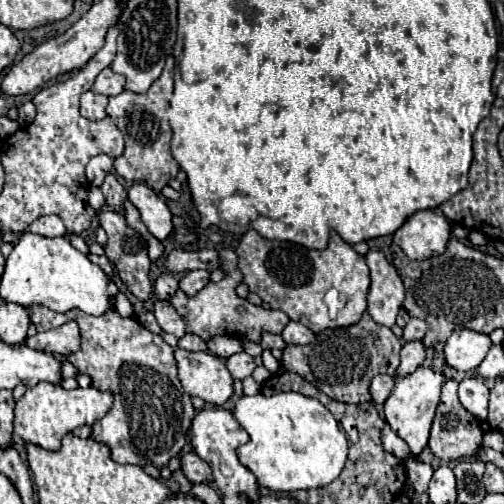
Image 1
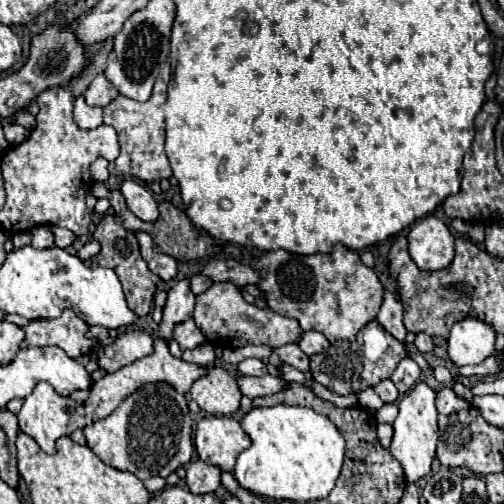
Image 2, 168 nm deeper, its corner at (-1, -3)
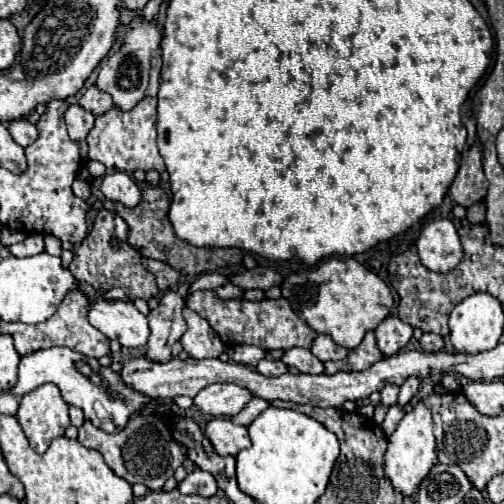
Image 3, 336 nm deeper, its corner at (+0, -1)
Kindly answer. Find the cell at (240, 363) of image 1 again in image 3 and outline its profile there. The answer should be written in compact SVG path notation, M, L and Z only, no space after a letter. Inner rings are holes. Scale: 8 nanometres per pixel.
M260 360L256 370L264 376L282 376L288 372L288 366L282 362L282 360Z

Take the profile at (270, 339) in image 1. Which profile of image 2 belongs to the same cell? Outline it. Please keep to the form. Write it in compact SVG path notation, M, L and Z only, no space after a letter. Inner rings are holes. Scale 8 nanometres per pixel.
M297 344L279 346L279 348L273 348L273 352L281 358L281 362L287 362L287 364L291 364L293 368L297 368L301 372L309 372L309 356L303 354Z

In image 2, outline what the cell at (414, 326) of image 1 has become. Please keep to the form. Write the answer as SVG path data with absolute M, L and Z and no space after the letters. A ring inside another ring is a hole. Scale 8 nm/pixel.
M419 332L417 336L415 336L415 348L421 353L425 354L431 352L433 350L433 340L427 336L427 334L423 334L423 332Z

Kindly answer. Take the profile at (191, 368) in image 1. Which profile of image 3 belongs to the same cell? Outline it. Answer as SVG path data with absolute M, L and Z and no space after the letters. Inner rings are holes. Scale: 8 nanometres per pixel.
M210 384L198 392L194 404L212 416L236 416L252 398L252 392L238 384Z

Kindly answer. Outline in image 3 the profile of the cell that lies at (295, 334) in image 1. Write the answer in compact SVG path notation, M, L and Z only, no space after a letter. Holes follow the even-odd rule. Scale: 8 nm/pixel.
M320 334L316 338L316 346L312 346L312 354L316 358L320 358L322 362L328 362L328 360L344 360L348 356L348 350L334 344L334 340L330 336Z

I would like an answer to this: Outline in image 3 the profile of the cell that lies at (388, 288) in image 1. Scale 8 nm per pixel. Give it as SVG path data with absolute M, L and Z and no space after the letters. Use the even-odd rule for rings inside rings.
M388 316L376 330L374 330L374 336L376 336L376 346L378 350L382 352L382 356L392 356L396 352L400 352L408 340L412 338L412 332L414 328L406 322L402 322L400 318L396 316Z

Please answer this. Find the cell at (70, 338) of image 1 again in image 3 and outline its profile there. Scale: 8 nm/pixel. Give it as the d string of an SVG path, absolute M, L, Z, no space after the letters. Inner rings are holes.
M70 290L62 304L58 306L56 314L50 316L46 322L40 324L22 324L22 322L4 322L4 334L10 334L14 338L14 346L20 356L26 356L30 352L42 350L42 348L52 348L52 346L68 346L76 352L82 352L92 358L102 358L104 354L110 352L110 340L88 322L88 306L90 302L86 300L86 294L82 290Z

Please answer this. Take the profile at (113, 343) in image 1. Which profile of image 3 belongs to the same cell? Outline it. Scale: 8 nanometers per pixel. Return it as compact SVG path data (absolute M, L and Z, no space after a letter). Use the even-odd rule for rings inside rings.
M152 402L144 408L144 412L130 418L124 430L118 434L106 434L104 430L98 430L90 422L84 422L78 428L78 442L86 448L94 448L104 456L104 462L110 466L110 470L124 478L130 484L144 484L148 490L160 490L162 484L174 476L174 470L184 462L186 454L182 446L178 446L170 438L170 428L166 422L166 414L170 412L170 404Z

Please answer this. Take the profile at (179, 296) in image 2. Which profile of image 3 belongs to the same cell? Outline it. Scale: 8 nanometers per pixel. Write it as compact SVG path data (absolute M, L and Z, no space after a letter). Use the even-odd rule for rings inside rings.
M168 290L160 306L156 310L150 310L146 316L150 322L150 340L146 346L144 358L150 362L168 362L172 358L172 344L180 340L180 336L186 332L186 322L182 318L182 306L184 300L174 290Z

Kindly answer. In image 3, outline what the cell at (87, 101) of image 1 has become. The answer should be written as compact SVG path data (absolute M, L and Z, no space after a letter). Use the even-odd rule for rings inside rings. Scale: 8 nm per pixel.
M72 104L66 114L64 114L66 126L68 126L68 134L70 138L80 146L80 158L84 162L88 162L88 144L86 144L86 136L94 126L94 114L90 114L88 110L82 110L78 104Z

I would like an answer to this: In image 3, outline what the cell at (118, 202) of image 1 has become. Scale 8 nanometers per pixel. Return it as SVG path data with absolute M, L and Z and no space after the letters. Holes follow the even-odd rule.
M146 186L142 190L142 200L138 206L128 208L122 204L114 204L116 212L120 218L126 220L128 224L128 244L138 250L142 256L146 258L154 258L160 260L168 266L172 266L174 270L178 270L182 276L198 276L204 272L212 272L216 268L230 268L230 266L238 266L242 264L242 250L236 248L192 248L188 242L180 240L168 220L168 206L170 206L170 198L166 196L166 192L158 186Z

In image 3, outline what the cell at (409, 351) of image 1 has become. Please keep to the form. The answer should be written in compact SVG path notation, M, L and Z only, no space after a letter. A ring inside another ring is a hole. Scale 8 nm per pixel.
M408 378L408 380L400 386L400 398L398 398L398 406L400 406L400 408L406 406L406 404L416 396L418 384L420 384L418 378Z

